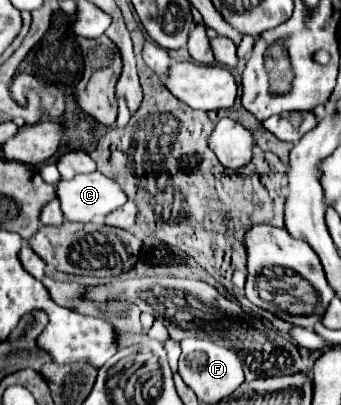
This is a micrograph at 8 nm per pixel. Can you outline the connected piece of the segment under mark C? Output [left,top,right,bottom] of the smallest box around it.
[57,172,127,222]

